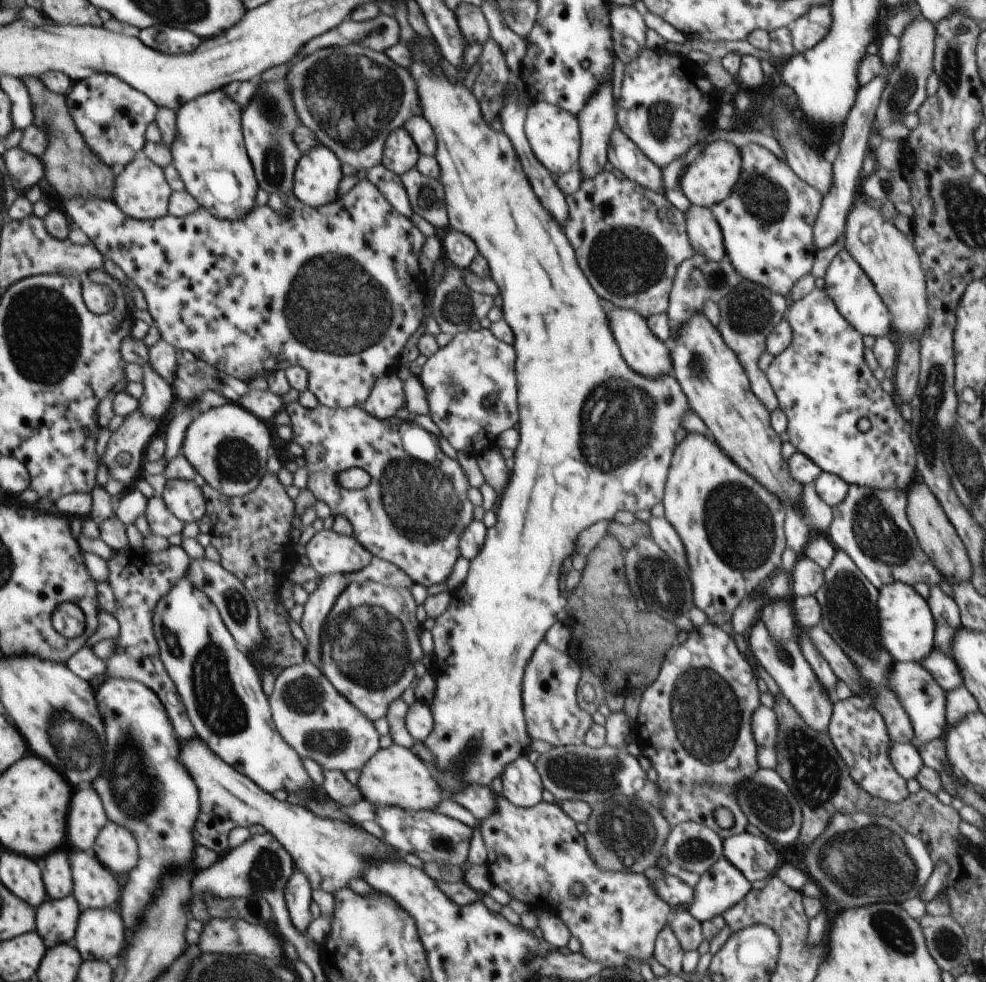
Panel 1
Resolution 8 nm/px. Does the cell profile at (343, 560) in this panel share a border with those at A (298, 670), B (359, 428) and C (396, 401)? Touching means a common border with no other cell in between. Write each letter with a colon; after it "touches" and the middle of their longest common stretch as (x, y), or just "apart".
A: apart
B: touches (361, 544)
C: apart

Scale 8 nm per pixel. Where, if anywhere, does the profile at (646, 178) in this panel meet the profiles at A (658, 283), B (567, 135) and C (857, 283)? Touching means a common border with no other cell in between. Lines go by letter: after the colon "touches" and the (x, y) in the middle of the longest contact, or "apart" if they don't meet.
A: touches (645, 187)
B: apart
C: apart

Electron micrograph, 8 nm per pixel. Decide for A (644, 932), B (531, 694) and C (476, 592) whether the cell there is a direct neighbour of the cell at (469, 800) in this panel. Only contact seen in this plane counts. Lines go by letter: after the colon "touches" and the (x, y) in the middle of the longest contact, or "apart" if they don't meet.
A: touches (496, 807)
B: apart
C: touches (470, 784)

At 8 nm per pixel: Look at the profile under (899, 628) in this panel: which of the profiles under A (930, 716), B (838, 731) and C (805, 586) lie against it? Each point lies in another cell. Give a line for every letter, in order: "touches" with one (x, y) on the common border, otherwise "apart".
A: touches (907, 661)
B: apart
C: apart

